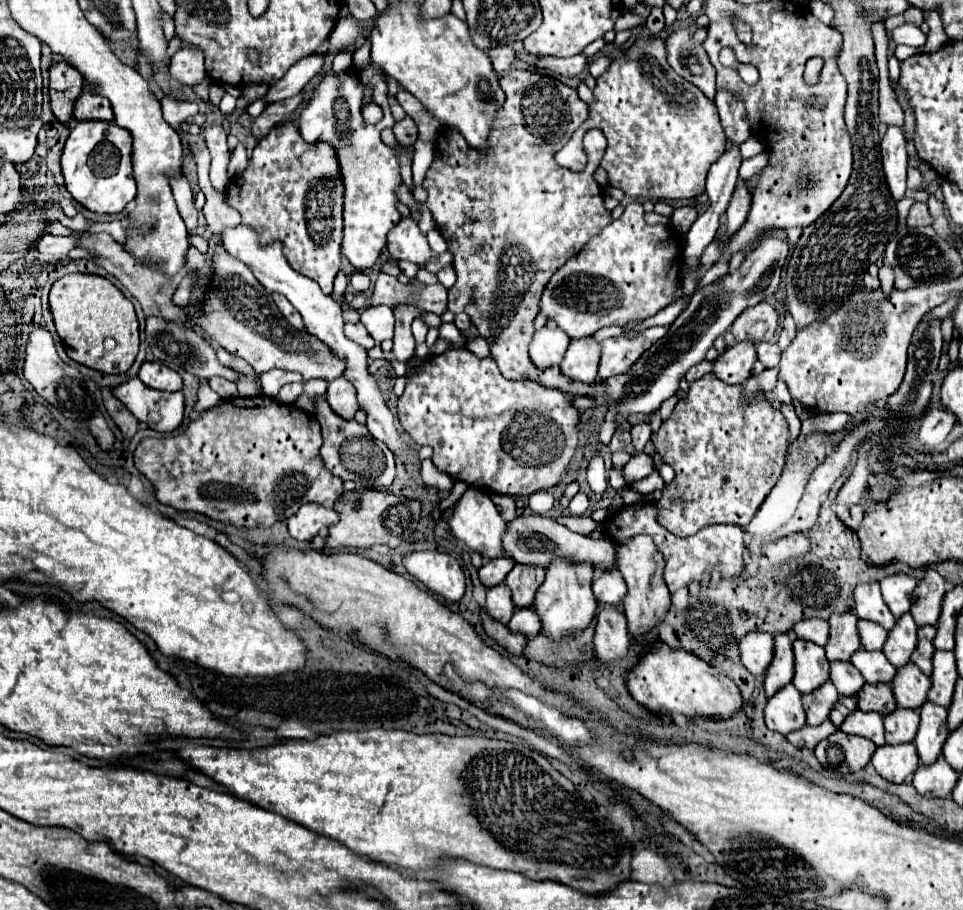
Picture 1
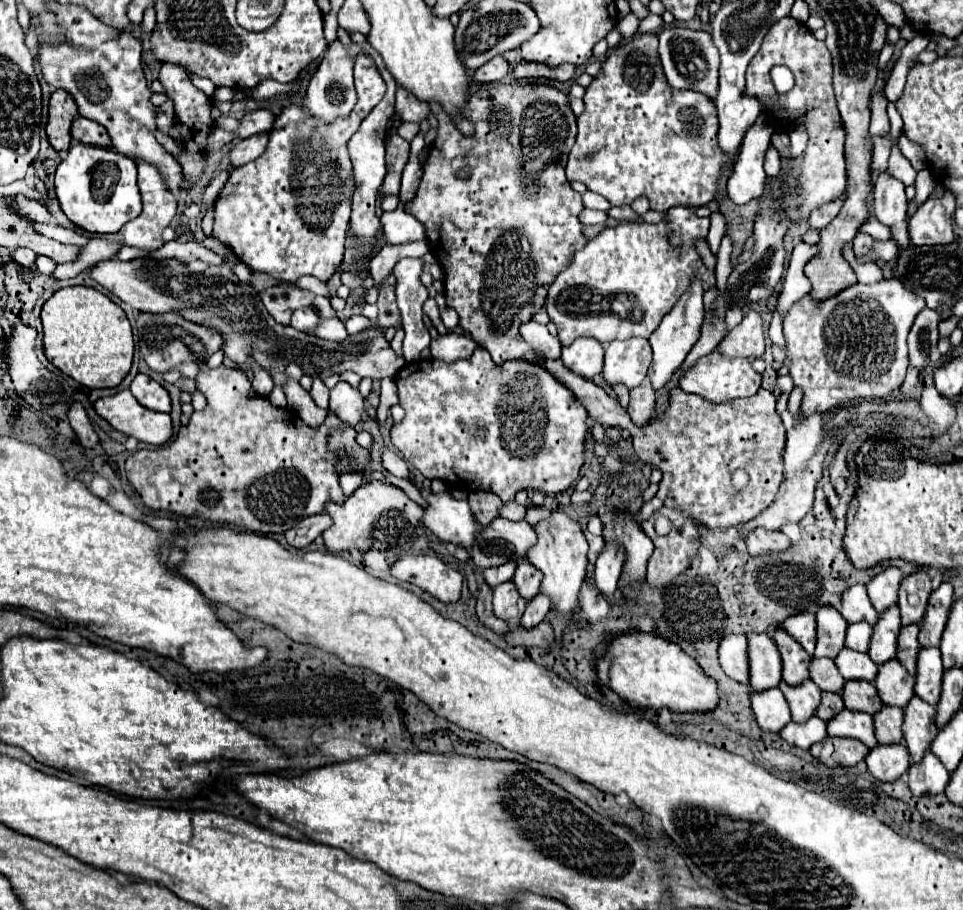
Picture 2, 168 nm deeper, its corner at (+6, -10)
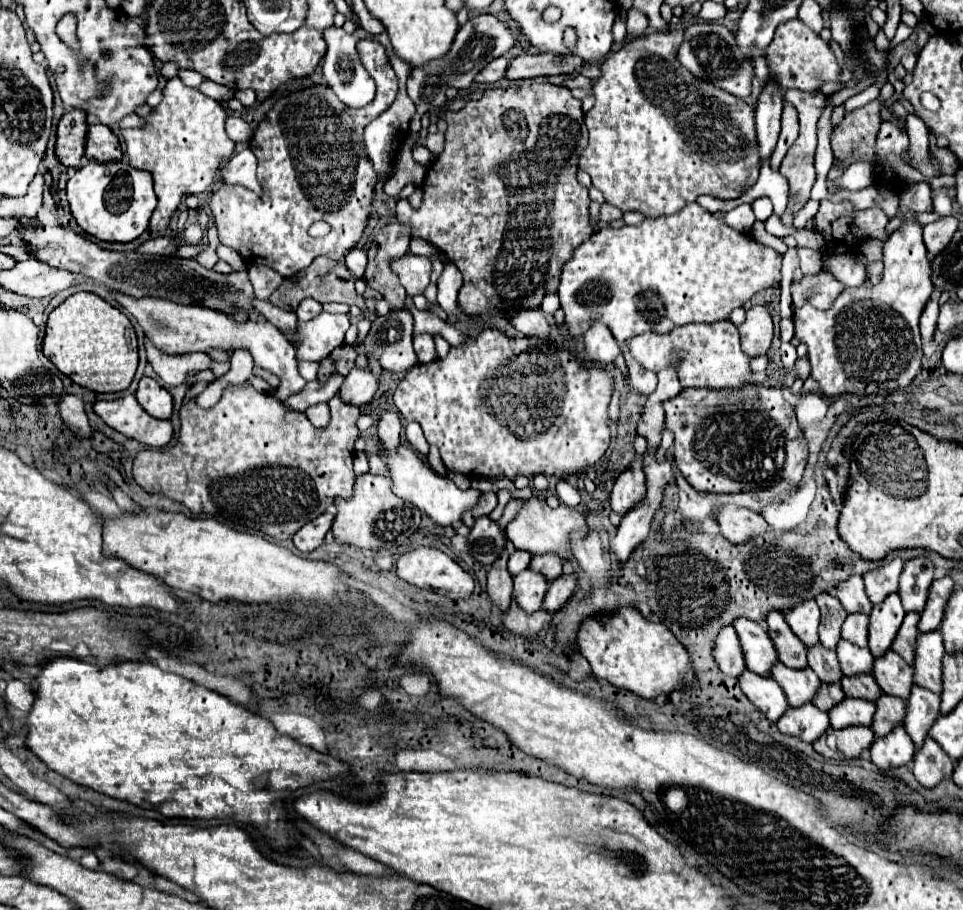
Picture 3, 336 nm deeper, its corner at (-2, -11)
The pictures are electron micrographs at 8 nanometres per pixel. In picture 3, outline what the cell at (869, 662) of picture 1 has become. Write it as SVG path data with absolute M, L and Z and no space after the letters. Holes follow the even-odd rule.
M848 640L838 642L838 662L842 666L844 676L858 676L858 674L870 674L874 668L874 656L868 648L854 646Z

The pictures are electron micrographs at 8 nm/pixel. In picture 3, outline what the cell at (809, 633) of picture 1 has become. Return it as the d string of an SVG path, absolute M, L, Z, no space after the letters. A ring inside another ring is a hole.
M804 602L802 606L794 606L788 610L786 622L792 632L810 648L816 646L818 640L818 626L820 626L820 608L816 602Z

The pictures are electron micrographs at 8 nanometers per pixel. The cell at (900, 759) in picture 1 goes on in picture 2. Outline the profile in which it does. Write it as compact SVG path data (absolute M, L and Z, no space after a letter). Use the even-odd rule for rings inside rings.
M876 745L866 755L866 765L872 777L878 781L896 781L910 767L910 755L906 745Z

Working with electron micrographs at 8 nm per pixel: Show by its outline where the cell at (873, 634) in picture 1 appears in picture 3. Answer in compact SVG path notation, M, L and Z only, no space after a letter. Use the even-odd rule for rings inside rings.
M848 614L842 626L842 638L850 640L856 646L868 646L868 616L866 614Z

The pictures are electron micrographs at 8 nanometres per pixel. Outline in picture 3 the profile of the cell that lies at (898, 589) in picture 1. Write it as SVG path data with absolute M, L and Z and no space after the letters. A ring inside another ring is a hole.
M894 558L890 564L878 570L866 572L862 576L866 584L866 594L872 604L882 604L888 594L898 592L898 580L900 580L902 568L904 568L904 562L900 558Z

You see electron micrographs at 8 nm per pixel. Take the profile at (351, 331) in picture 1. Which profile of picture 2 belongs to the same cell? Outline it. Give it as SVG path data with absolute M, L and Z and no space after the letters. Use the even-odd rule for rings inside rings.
M330 317L330 319L322 319L318 329L314 329L314 337L320 339L330 339L330 341L344 341L348 337L344 323L338 317Z

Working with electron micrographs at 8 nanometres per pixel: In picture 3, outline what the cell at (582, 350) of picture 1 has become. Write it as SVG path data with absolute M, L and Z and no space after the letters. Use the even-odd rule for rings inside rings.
M600 322L594 324L586 334L584 334L584 356L590 362L598 362L602 366L612 364L616 356L620 354L618 342L614 342L614 336L606 326Z

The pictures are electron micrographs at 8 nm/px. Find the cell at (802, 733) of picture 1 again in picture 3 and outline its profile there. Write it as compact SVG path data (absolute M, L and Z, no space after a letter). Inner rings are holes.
M810 704L810 706L802 706L802 710L788 708L776 726L782 734L790 734L790 736L796 736L796 738L812 744L822 734L826 734L826 730L830 728L830 720L828 720L826 712L822 712L814 704Z

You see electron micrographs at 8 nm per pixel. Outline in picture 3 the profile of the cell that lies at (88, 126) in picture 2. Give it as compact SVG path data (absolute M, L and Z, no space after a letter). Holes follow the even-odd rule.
M94 124L88 128L86 134L86 158L94 158L96 162L112 162L122 158L120 142L116 134L104 126L104 124Z

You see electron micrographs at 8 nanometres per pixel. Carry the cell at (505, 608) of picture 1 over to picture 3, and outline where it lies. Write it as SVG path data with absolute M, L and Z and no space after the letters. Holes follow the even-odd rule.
M530 568L514 576L512 598L526 614L534 614L536 610L540 610L546 590L548 590L548 582L542 580L542 574L534 574L534 570Z

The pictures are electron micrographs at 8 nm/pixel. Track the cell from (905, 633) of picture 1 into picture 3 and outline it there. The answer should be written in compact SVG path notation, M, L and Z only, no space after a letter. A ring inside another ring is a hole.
M890 594L882 606L874 606L870 612L870 634L868 634L868 648L870 652L880 658L886 654L900 630L906 612L902 610L902 602L898 594Z

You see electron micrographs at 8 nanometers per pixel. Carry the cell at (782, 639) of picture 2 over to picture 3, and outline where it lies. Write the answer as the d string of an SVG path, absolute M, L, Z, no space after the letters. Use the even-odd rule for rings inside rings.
M772 610L766 618L766 624L768 624L768 634L776 646L778 660L782 664L786 664L788 668L794 668L794 670L806 668L808 666L806 646L802 646L802 640L798 640L792 634L790 626L784 620L784 614Z

